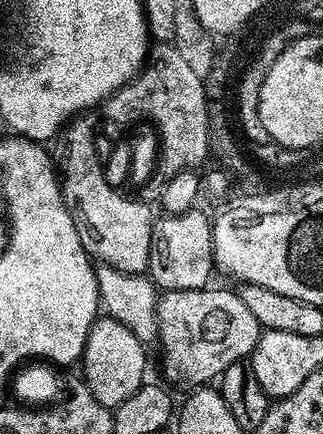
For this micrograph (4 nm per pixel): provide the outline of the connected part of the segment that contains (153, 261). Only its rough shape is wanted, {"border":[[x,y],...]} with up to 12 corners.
{"border":[[200,208],[152,223],[147,277],[203,290],[214,275]]}

